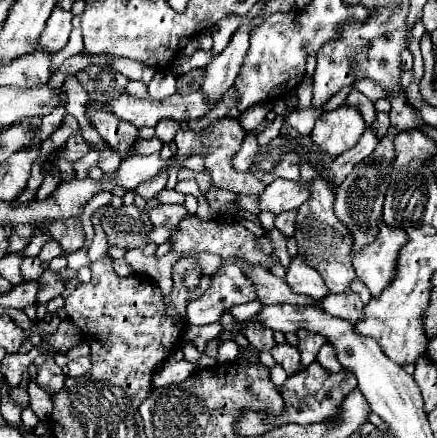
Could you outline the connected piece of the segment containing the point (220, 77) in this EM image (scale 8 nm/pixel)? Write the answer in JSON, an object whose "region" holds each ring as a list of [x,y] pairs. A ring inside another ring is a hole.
{"region":[[[248,21],[232,33],[228,47],[208,63],[200,91],[206,91],[206,95],[218,95],[220,99],[224,97],[224,93],[234,85],[234,79],[240,73],[244,55],[250,47],[250,31],[252,27]]]}

